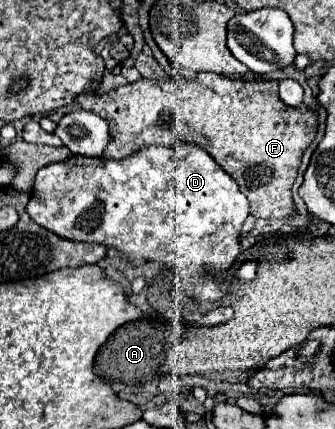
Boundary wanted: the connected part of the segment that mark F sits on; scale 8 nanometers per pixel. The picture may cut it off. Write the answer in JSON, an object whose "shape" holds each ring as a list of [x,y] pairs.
{"shape":[[[199,73],[195,79],[185,79],[185,81],[173,81],[173,79],[139,79],[137,83],[129,83],[129,85],[123,85],[123,87],[117,87],[109,93],[83,93],[83,95],[77,95],[75,97],[75,103],[79,103],[81,109],[85,111],[93,111],[97,113],[99,117],[103,117],[107,123],[109,123],[109,135],[111,135],[111,141],[103,153],[105,159],[123,159],[143,147],[149,147],[149,145],[171,145],[171,143],[195,143],[199,147],[203,147],[237,183],[239,183],[239,189],[243,191],[243,195],[247,197],[249,201],[249,213],[253,217],[289,217],[295,213],[295,203],[293,203],[293,197],[291,197],[291,187],[295,183],[295,177],[297,177],[297,169],[301,165],[301,157],[305,153],[305,149],[311,145],[311,141],[315,139],[315,131],[317,131],[317,115],[315,111],[307,109],[305,105],[299,105],[299,107],[287,107],[281,99],[279,99],[279,91],[277,91],[277,81],[243,81],[243,79],[231,79],[231,77],[223,77],[223,75],[215,75],[215,73]]]}

